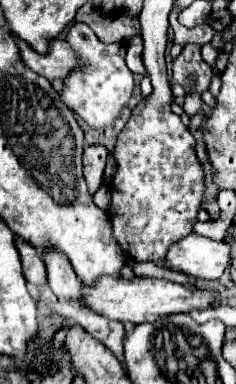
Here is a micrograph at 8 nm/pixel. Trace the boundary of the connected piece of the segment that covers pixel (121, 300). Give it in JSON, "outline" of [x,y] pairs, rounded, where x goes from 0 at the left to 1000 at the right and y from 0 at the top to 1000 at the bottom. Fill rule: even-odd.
{"outline":[[[441,721],[407,727],[407,747],[356,747],[347,742],[347,794],[432,826],[508,836],[508,841],[619,841],[661,836],[703,820],[737,815],[797,815],[814,799],[898,799],[907,794],[907,763],[856,758],[856,753],[788,753],[754,737],[703,732],[703,727],[517,727],[517,721]]]}

